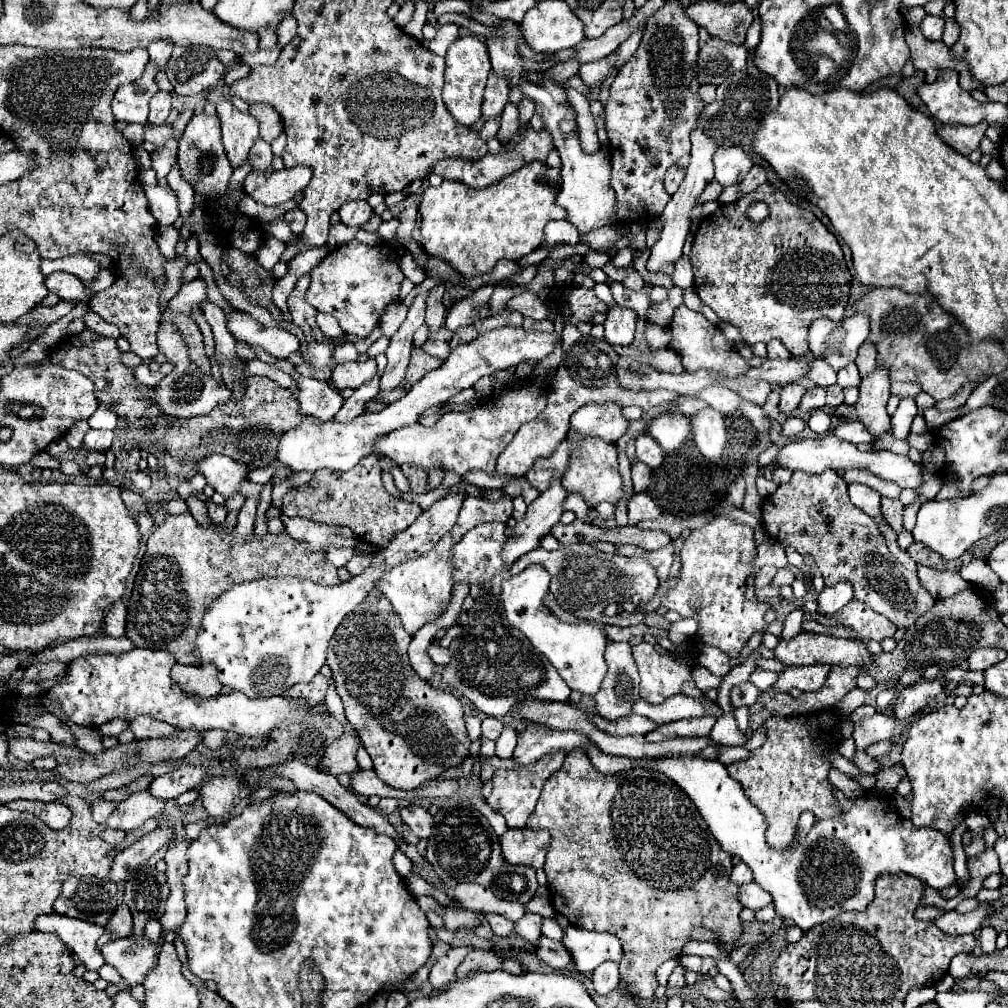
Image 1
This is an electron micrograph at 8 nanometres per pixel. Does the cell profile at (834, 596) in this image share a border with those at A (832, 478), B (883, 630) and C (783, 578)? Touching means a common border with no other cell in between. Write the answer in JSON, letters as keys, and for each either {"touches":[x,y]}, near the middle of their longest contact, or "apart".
{"A":{"touches":[844,580]},"B":{"touches":[840,608]},"C":"apart"}

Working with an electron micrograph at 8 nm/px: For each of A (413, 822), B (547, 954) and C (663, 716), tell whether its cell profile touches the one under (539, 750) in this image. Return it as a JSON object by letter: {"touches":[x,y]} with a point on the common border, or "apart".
{"A":"apart","B":"apart","C":"apart"}

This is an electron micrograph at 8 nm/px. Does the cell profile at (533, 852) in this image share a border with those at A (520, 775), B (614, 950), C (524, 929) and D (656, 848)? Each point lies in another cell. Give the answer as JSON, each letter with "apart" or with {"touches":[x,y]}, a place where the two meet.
{"A":{"touches":[516,827]},"B":"apart","C":"apart","D":{"touches":[549,841]}}

